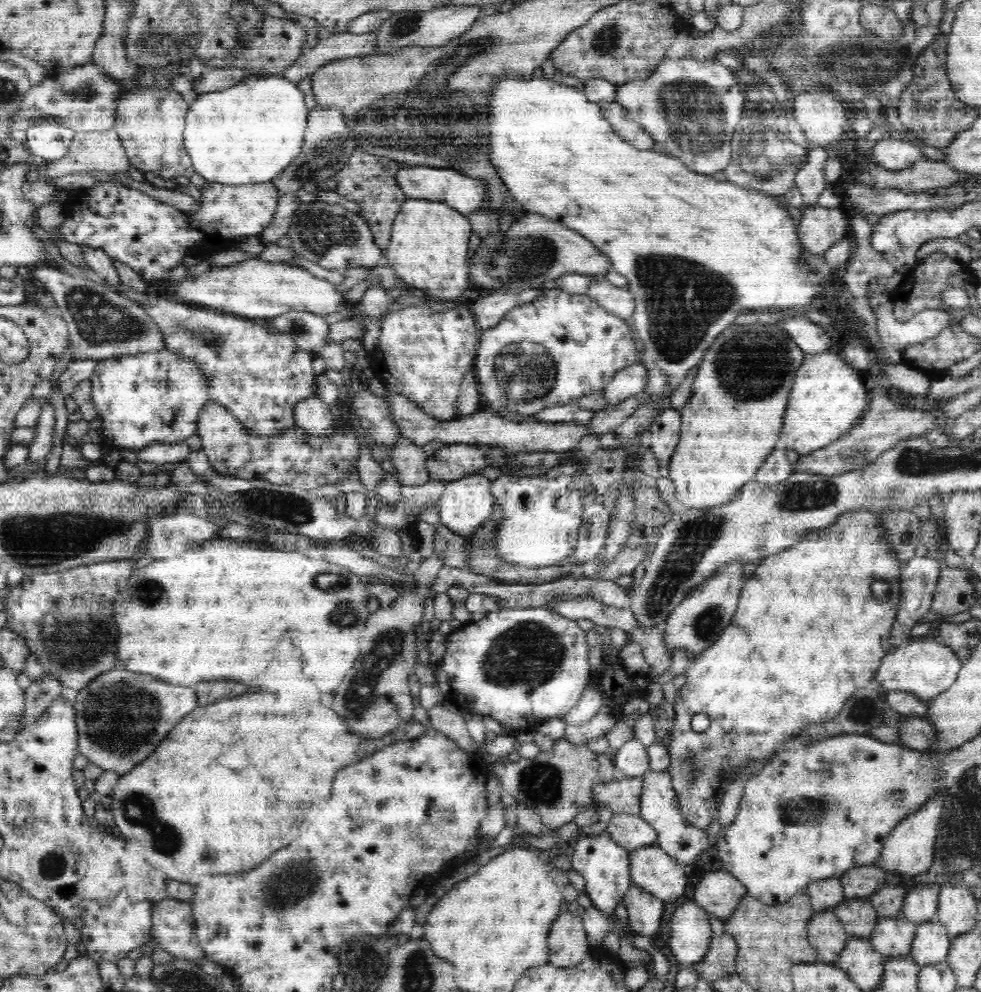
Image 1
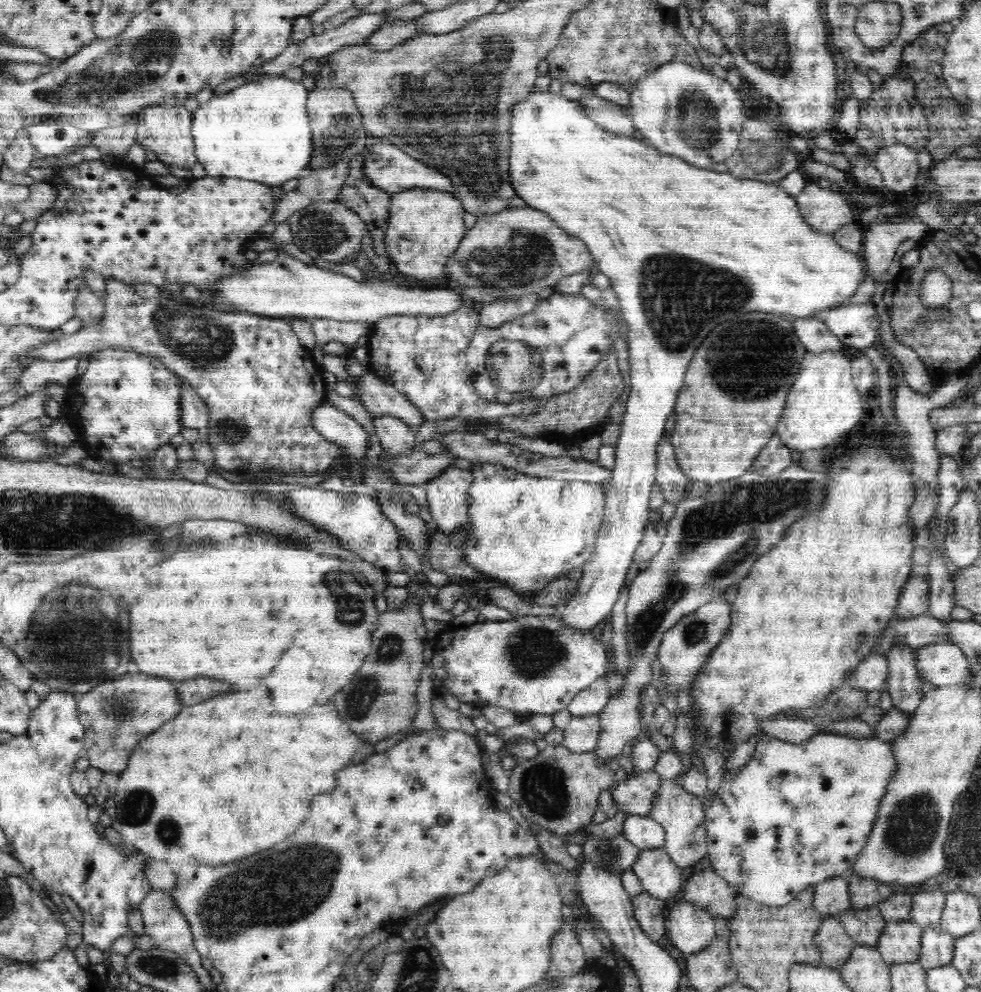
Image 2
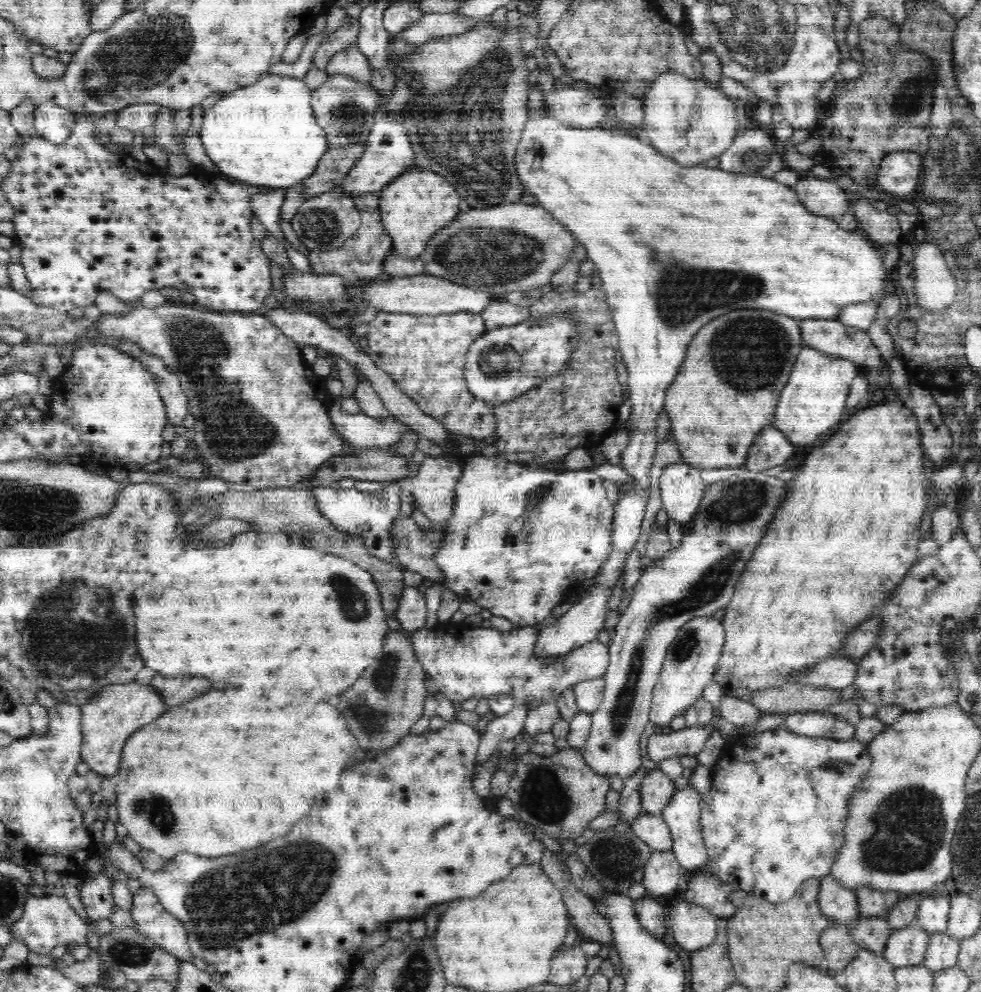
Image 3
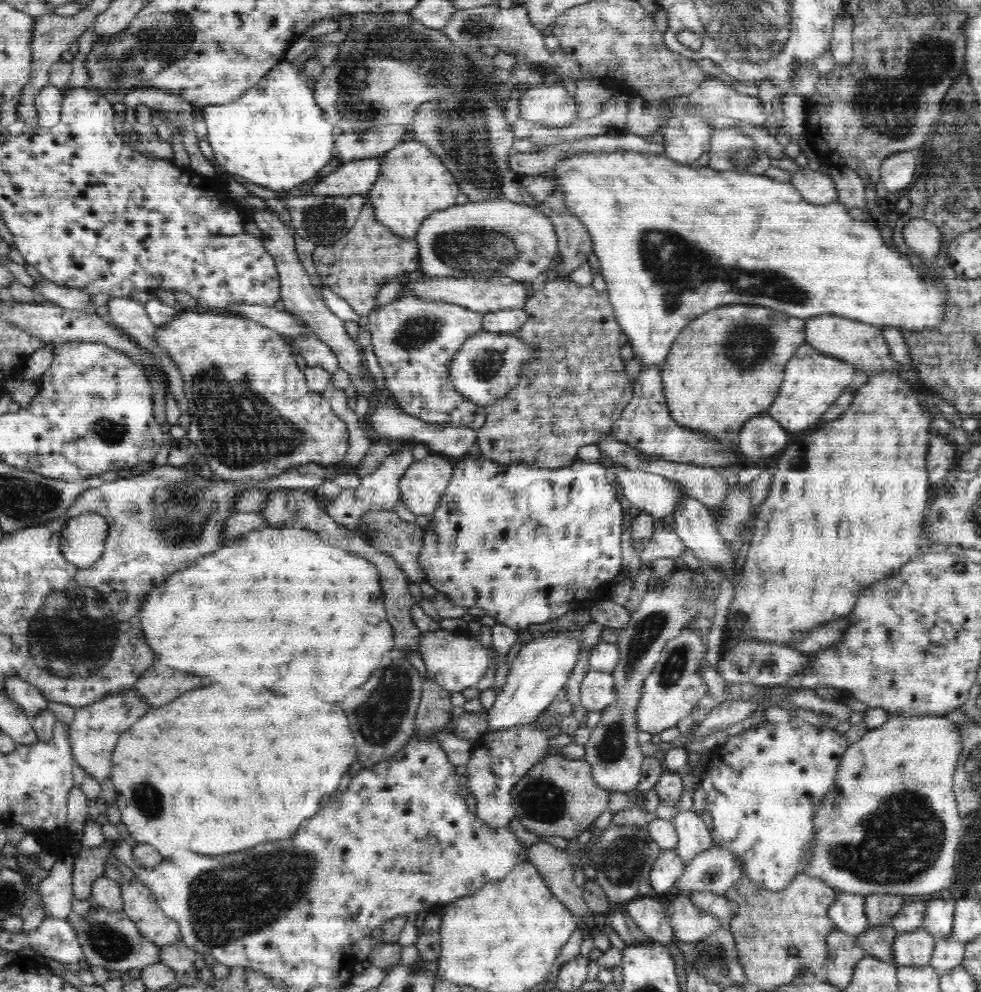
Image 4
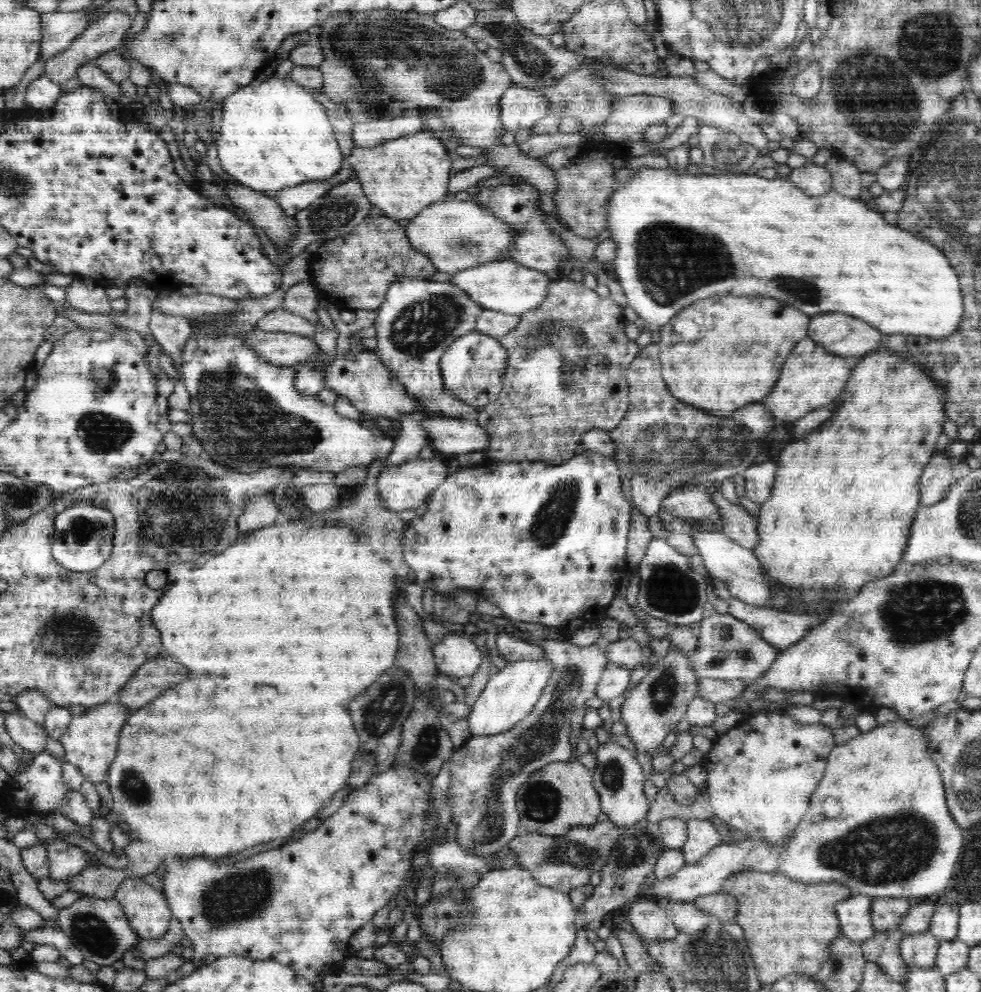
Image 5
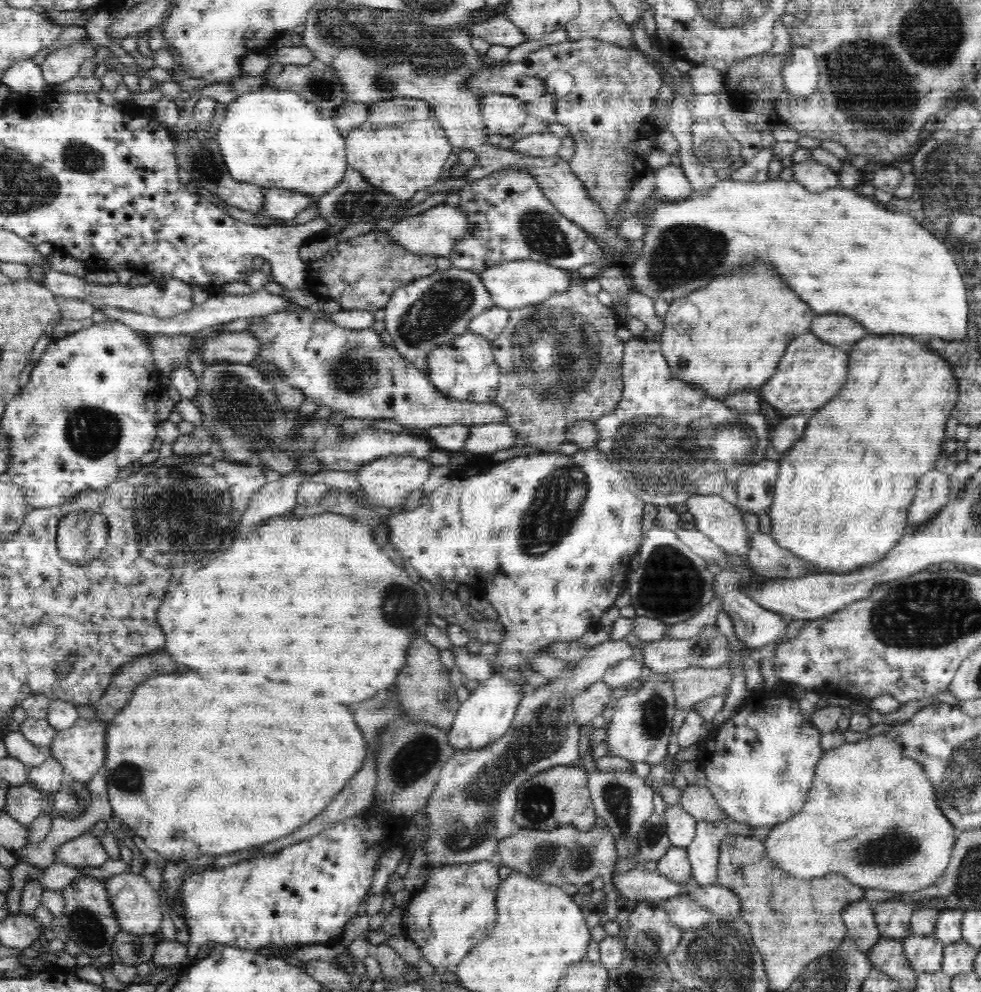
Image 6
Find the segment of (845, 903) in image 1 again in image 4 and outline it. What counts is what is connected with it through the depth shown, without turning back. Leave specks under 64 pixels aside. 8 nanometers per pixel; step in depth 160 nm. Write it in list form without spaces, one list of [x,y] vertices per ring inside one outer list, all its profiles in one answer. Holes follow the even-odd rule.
[[[888,925],[870,927],[865,934],[855,938],[856,945],[860,947],[865,955],[876,958],[881,962],[894,964],[893,943],[898,936],[897,930]]]

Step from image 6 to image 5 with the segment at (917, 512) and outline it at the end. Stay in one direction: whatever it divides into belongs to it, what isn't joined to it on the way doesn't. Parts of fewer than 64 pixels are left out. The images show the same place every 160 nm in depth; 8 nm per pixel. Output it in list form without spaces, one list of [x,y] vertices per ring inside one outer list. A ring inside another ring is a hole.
[[[938,449],[928,462],[921,477],[921,506],[932,506],[940,502],[950,486],[953,486],[952,463],[942,449]]]

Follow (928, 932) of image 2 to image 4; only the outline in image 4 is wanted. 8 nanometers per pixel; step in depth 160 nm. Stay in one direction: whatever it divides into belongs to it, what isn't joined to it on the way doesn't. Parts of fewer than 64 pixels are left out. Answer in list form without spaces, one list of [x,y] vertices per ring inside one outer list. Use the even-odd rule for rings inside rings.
[[[952,936],[936,939],[929,966],[932,967],[939,976],[949,974],[954,968],[963,965],[964,958],[964,943],[955,940]]]

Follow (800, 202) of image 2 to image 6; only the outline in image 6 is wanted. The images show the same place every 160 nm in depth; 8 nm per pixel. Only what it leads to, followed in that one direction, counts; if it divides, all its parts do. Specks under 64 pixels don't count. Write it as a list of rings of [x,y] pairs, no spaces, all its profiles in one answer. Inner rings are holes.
[[[814,159],[794,163],[792,170],[794,171],[793,180],[810,192],[822,192],[822,190],[840,185],[838,175]]]

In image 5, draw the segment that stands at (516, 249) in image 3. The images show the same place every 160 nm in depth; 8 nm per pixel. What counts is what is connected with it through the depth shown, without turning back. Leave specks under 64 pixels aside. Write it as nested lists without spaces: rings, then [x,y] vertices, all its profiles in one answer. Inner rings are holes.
[[[455,198],[427,206],[407,223],[405,231],[412,247],[430,259],[438,272],[452,275],[459,270],[508,260],[506,250],[514,246],[516,236],[516,231],[510,231],[508,223],[496,217],[488,207],[474,200]]]

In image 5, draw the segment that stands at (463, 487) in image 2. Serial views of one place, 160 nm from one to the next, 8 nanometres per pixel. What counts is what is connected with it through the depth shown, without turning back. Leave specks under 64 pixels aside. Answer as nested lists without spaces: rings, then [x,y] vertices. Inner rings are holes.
[[[437,455],[432,459],[416,458],[404,465],[382,468],[377,481],[382,505],[398,513],[403,510],[415,510],[420,504],[424,504],[424,501],[428,501],[444,483],[445,478],[449,476],[447,466],[447,462]]]

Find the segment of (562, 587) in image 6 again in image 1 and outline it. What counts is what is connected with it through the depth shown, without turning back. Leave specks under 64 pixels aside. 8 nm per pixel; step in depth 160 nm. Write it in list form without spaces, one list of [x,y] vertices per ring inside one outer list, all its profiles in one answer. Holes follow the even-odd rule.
[[[572,464],[557,466],[541,478],[520,478],[502,475],[492,481],[496,502],[495,519],[499,522],[496,549],[498,557],[514,565],[543,567],[563,561],[575,551],[583,503],[576,486],[578,470]]]

